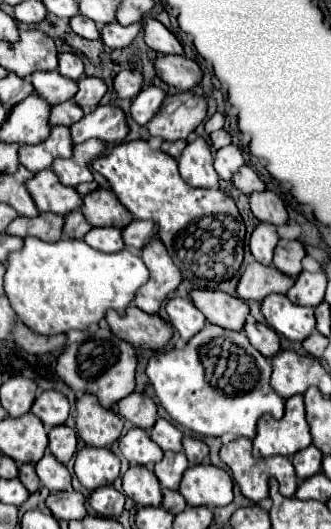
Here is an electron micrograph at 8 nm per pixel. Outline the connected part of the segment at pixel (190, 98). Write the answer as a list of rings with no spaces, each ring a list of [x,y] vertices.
[[[179,92],[167,96],[163,108],[147,124],[151,136],[161,136],[163,140],[187,140],[187,136],[205,120],[207,102],[203,96],[193,92]]]

